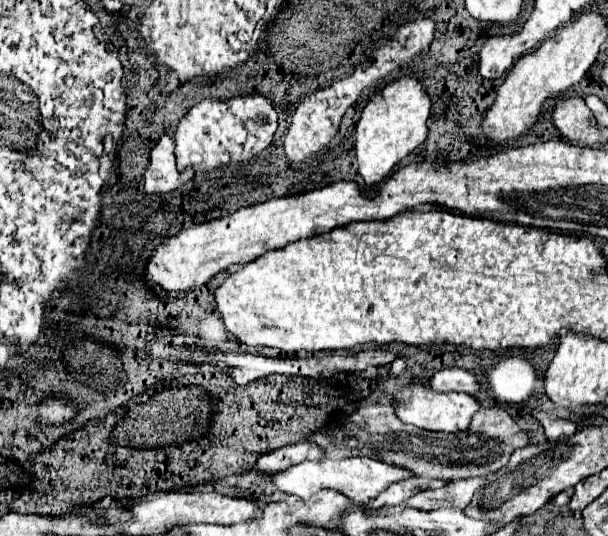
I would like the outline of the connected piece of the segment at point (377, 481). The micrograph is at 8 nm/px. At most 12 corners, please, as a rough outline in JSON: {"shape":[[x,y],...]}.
{"shape":[[373,458],[305,460],[269,474],[285,494],[323,488],[365,504],[405,468]]}

